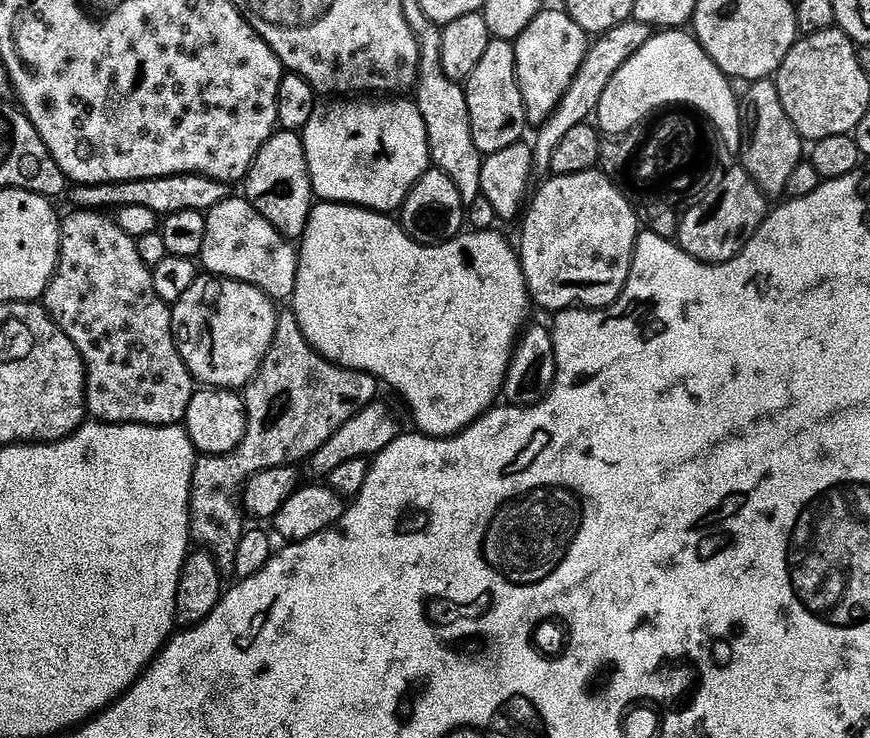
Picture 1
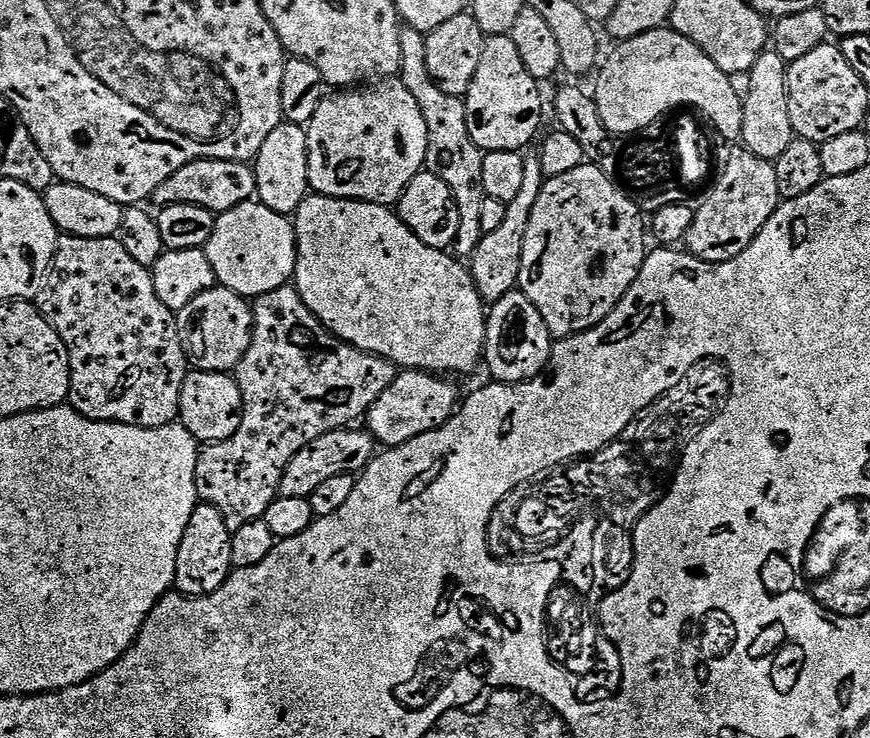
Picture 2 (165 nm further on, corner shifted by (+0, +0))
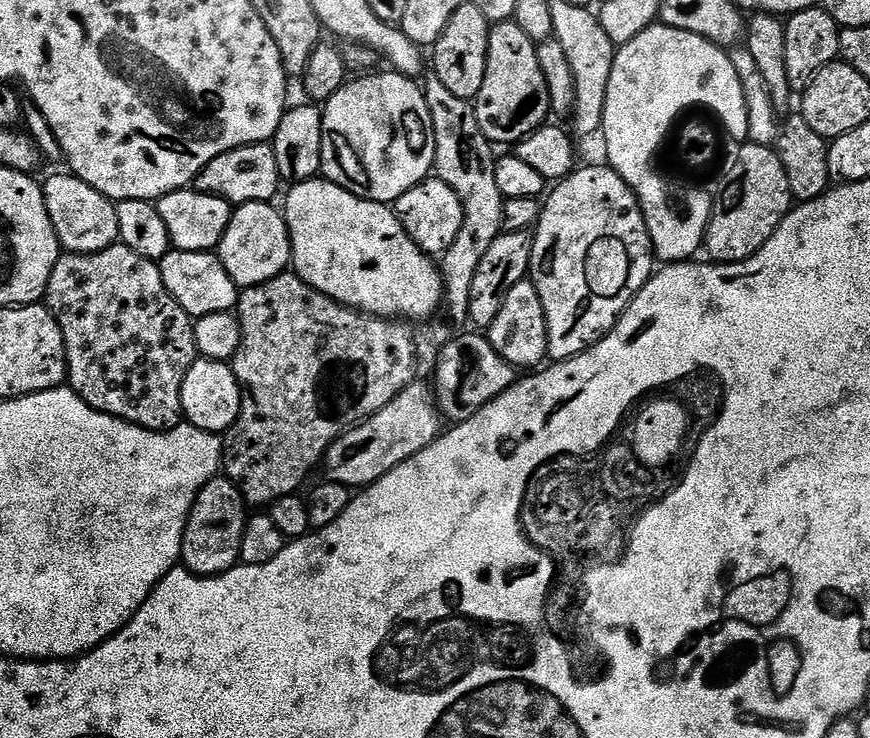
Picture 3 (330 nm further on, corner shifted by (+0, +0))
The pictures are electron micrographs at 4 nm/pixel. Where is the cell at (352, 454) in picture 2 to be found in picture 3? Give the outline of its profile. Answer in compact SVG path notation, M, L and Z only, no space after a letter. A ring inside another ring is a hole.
M408 384L382 410L360 421L356 427L347 429L328 447L327 479L333 484L344 484L350 490L360 490L381 480L390 470L436 441L442 434L440 420L442 416L435 404L431 385Z

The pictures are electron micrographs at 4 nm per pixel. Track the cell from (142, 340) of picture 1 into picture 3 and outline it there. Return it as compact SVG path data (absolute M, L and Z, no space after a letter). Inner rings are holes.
M119 242L94 254L61 255L50 274L46 307L62 330L68 355L67 383L91 408L150 432L168 432L181 424L182 382L198 358L194 320L166 290L157 261L142 258Z

